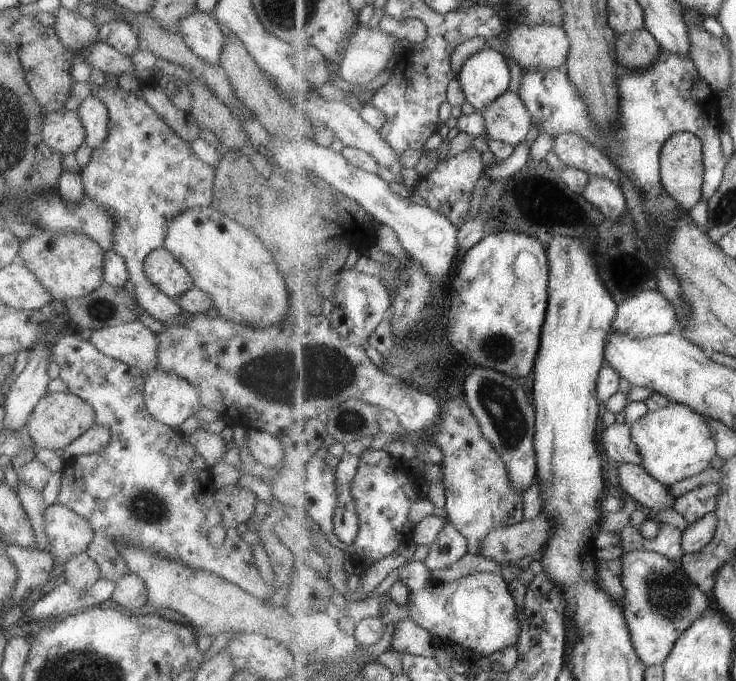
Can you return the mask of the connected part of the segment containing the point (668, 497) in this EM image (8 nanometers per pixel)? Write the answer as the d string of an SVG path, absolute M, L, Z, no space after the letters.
M619 463L617 473L619 486L643 507L649 508L656 514L675 508L677 498L672 497L669 486L649 474L645 467Z

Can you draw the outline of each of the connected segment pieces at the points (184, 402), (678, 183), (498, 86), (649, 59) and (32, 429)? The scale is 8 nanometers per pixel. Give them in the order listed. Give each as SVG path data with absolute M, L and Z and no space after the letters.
M153 369L147 373L142 396L151 418L171 428L179 426L202 407L195 386L185 378L163 370Z
M678 132L670 136L663 146L660 156L660 170L663 186L667 193L674 197L685 212L689 212L699 204L703 194L703 174L705 174L705 160L703 160L703 141L691 132Z
M483 48L475 54L471 54L459 70L456 77L463 86L466 100L477 110L485 110L491 102L495 102L502 94L509 91L511 86L511 68L507 59L497 48Z
M647 28L618 34L616 46L619 69L645 70L654 65L662 54L662 44Z
M49 391L35 403L26 425L27 434L29 434L29 438L31 438L31 442L35 444L37 450L47 448L47 450L55 451L57 448L62 449L67 446L72 440L81 436L83 432L94 425L93 409L91 404L83 402L74 394Z

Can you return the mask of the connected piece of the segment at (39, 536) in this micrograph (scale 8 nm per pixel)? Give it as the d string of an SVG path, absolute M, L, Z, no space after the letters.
M17 482L17 489L15 490L19 502L29 519L29 524L35 534L35 546L37 549L47 554L51 554L49 546L47 546L47 538L43 532L43 510L45 510L45 503L41 498L41 491L33 490L29 486L25 486L23 482Z

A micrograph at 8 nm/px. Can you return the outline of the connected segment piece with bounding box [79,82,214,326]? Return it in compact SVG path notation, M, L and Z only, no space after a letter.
M89 82L89 96L97 98L107 110L107 136L91 150L89 162L79 171L84 194L101 206L115 222L111 232L113 252L125 262L128 279L133 284L136 303L151 318L165 326L183 324L183 314L176 300L145 278L143 259L153 249L163 246L167 222L189 208L207 208L213 198L214 167L201 161L145 100L141 83L133 92L119 87L97 86Z

